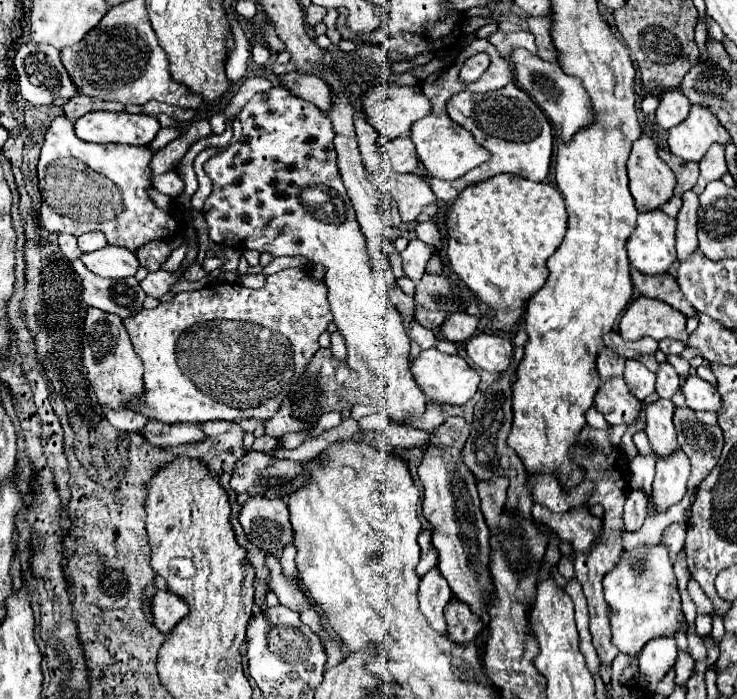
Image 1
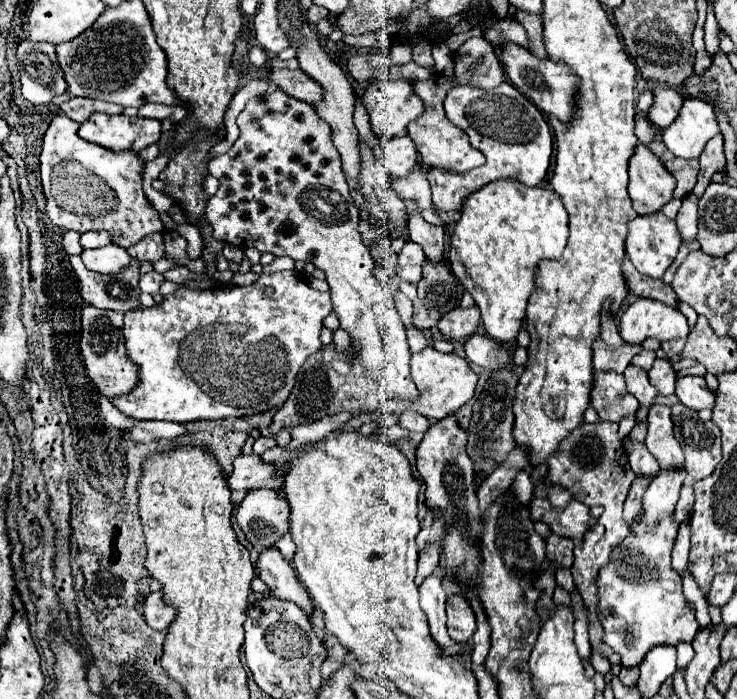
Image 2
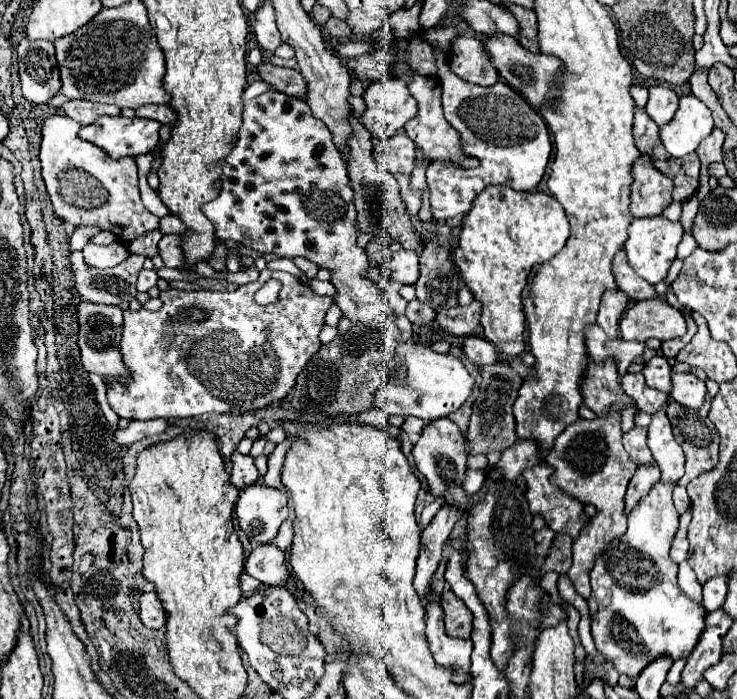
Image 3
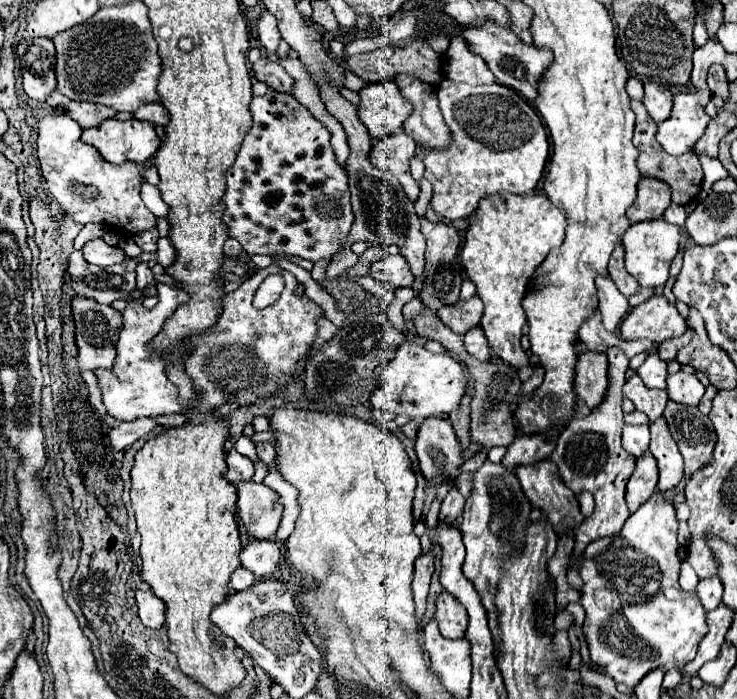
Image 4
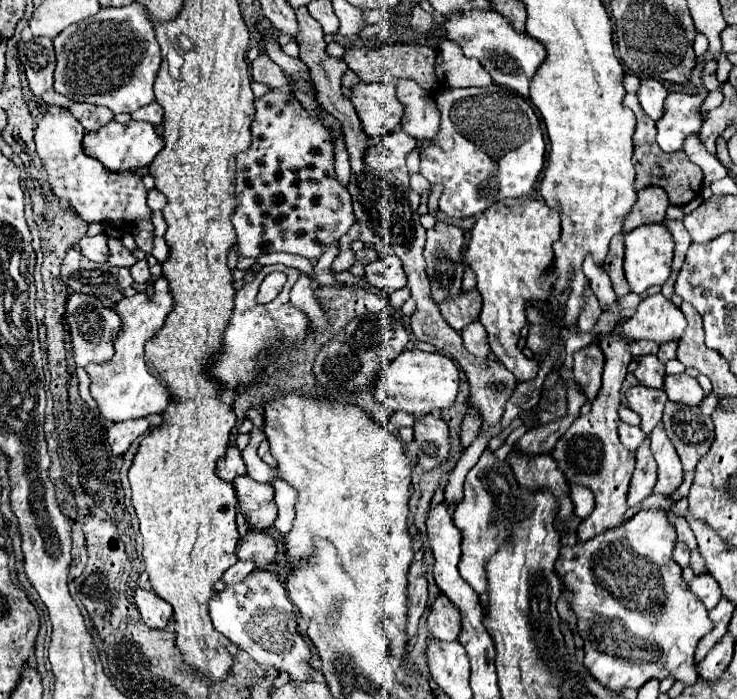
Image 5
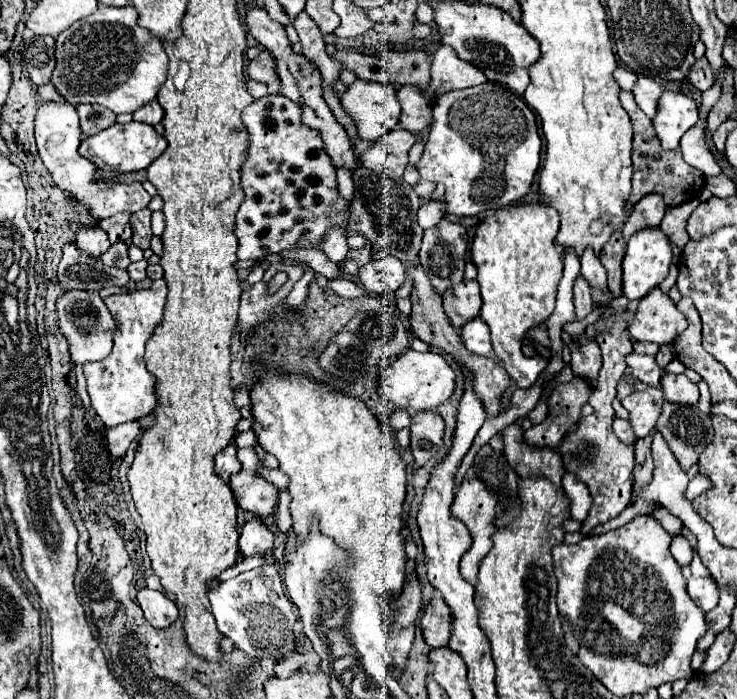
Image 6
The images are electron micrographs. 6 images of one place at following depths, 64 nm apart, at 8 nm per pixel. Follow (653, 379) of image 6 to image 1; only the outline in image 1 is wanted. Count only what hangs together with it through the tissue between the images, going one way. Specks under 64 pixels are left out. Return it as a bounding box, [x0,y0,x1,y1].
[656,360,680,398]

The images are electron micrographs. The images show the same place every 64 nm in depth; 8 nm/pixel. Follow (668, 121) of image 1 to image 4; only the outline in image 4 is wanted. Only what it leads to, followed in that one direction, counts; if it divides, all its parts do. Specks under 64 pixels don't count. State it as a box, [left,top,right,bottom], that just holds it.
[644,80,672,122]

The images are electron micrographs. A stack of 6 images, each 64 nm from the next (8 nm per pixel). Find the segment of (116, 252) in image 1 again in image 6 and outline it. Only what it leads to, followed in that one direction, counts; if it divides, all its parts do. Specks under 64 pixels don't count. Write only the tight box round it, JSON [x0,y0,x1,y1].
[74,224,110,258]

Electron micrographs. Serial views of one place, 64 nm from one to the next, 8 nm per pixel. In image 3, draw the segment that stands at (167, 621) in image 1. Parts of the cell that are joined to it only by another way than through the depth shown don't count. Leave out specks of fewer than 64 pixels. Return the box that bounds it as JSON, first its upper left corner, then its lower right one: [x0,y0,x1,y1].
[140,592,166,628]

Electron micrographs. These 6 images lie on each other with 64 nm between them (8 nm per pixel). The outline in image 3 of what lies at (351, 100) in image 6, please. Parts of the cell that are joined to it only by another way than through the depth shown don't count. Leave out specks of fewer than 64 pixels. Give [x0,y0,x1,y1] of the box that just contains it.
[362,78,416,140]

